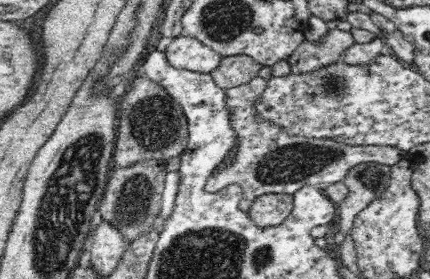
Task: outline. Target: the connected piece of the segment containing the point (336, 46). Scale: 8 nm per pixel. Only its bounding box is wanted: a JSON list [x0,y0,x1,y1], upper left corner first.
[287,28,355,74]

